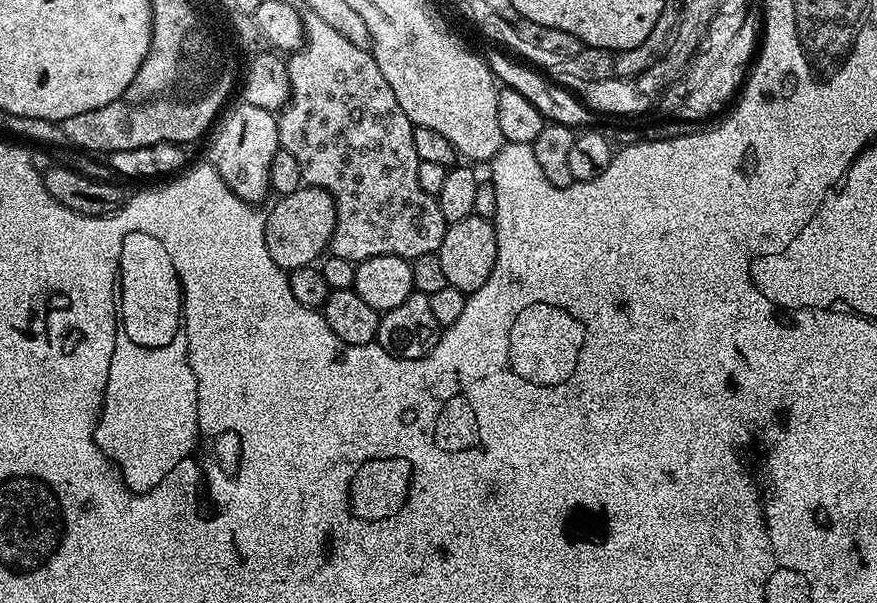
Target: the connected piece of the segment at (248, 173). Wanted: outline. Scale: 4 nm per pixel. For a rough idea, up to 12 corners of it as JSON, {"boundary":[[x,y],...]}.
{"boundary":[[237,102],[211,129],[207,163],[247,204],[270,196],[270,162],[281,148],[240,148],[240,136],[273,113]]}

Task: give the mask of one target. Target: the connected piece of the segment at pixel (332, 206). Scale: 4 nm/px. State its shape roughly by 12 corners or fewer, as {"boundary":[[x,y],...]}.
{"boundary":[[302,186],[267,209],[279,268],[315,265],[332,243],[336,203]]}

